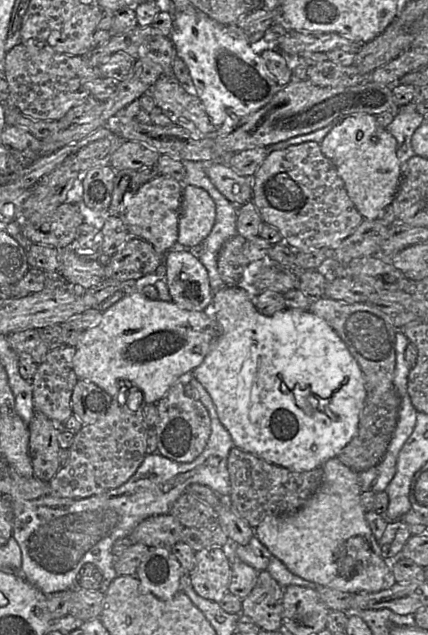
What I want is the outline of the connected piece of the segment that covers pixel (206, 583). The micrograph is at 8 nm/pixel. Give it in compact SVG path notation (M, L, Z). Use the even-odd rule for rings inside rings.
M220 546L195 552L195 566L189 573L194 591L201 597L219 603L228 592L232 560Z

